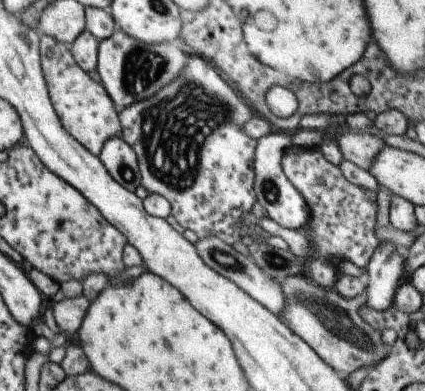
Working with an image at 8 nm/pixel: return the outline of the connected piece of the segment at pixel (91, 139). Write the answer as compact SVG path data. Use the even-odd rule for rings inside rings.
M40 35L40 62L47 84L50 100L64 130L74 136L84 148L98 156L108 138L122 136L122 124L103 84L95 82L84 72L70 52L69 46L51 36Z

